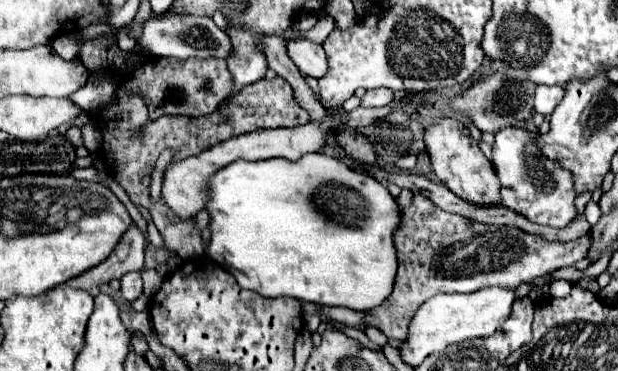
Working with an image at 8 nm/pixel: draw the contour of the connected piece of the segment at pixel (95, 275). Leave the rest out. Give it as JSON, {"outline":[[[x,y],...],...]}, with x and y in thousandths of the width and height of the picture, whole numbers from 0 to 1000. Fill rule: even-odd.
{"outline":[[[212,606],[202,639],[193,650],[189,671],[154,725],[138,730],[128,747],[118,747],[105,763],[105,774],[121,779],[150,779],[163,763],[176,763],[180,752],[196,752],[209,730],[228,730],[231,725],[231,682],[235,682],[235,644],[222,606]]]}

